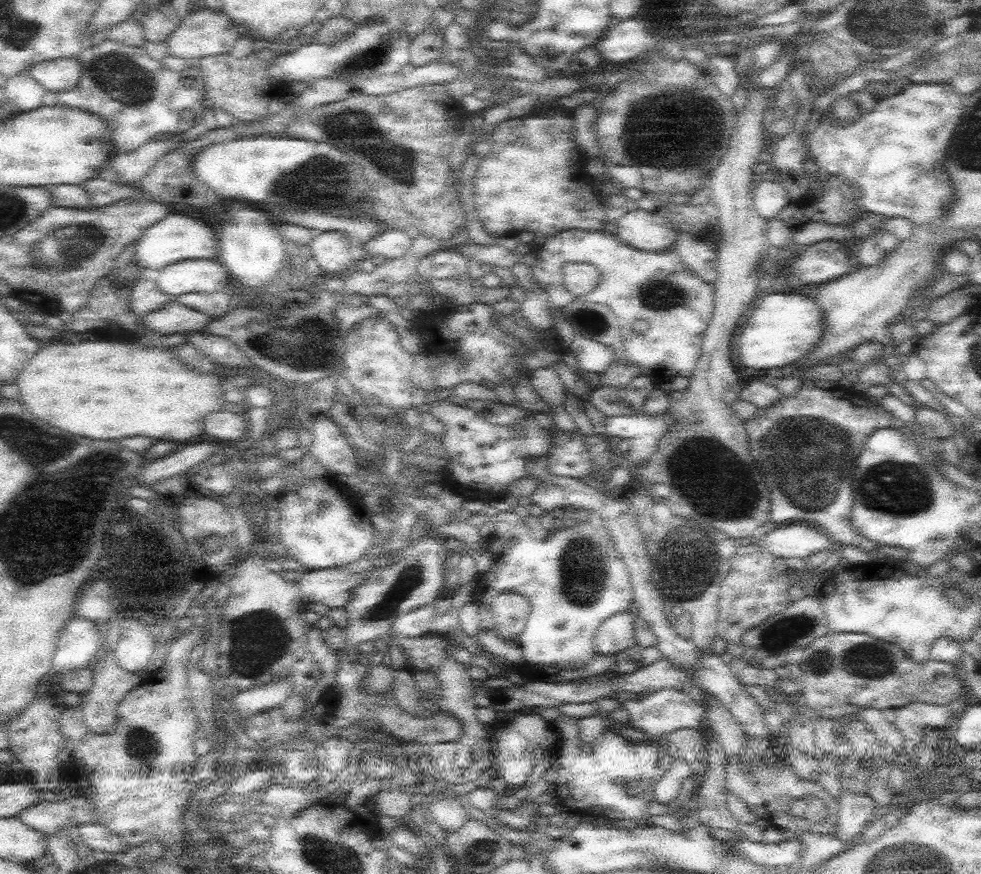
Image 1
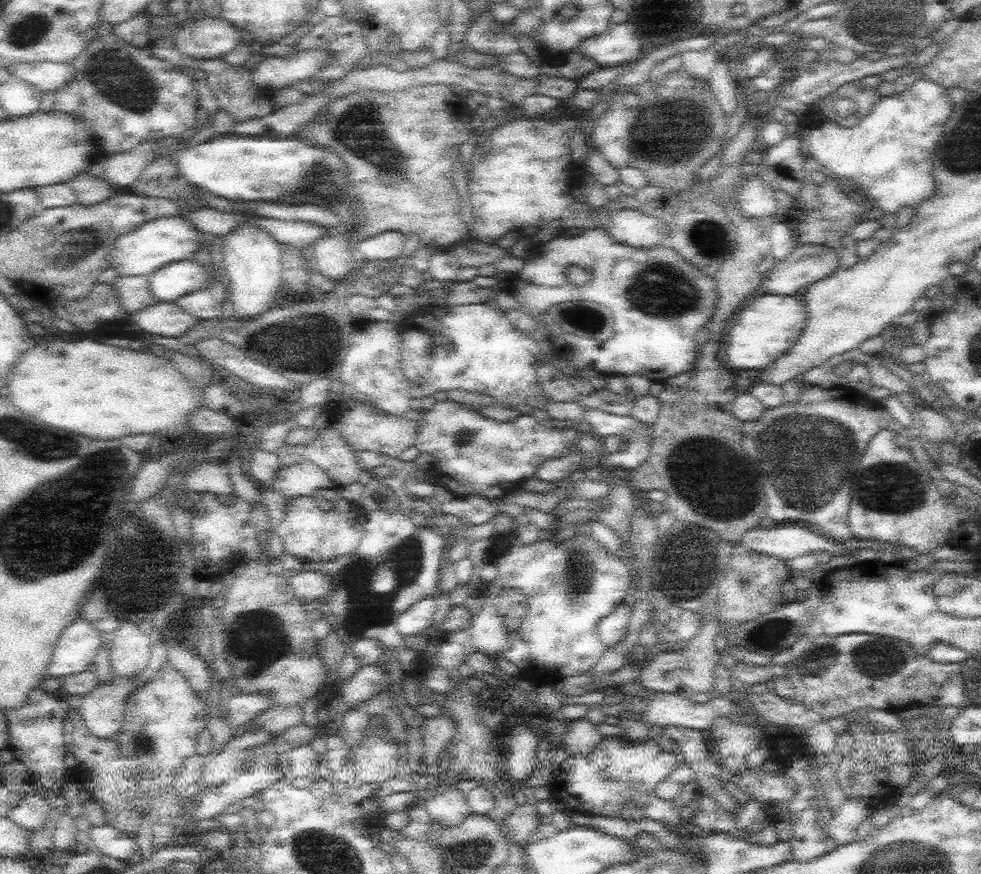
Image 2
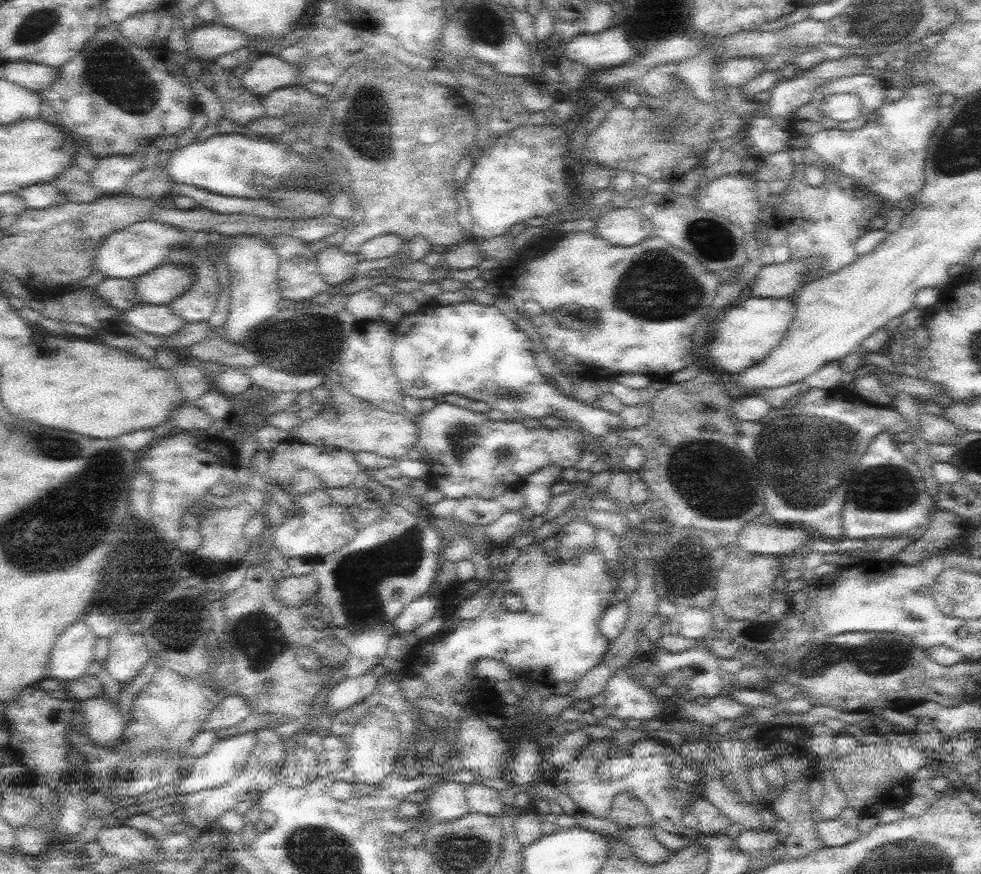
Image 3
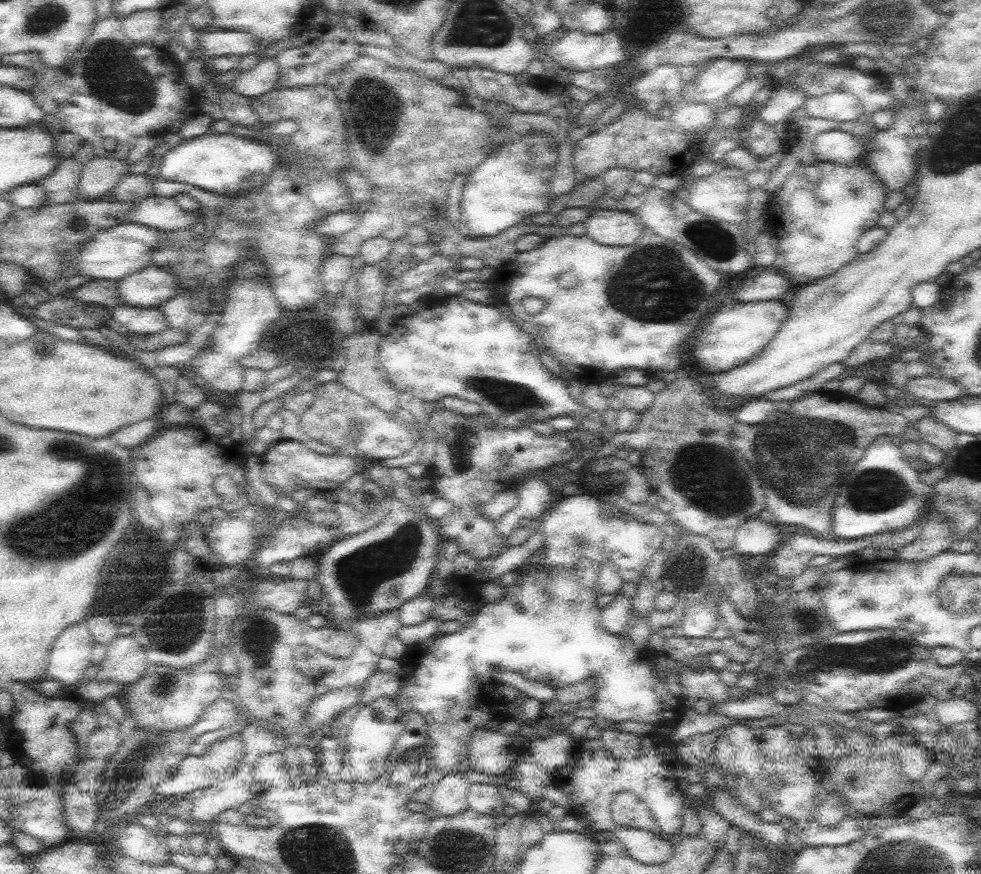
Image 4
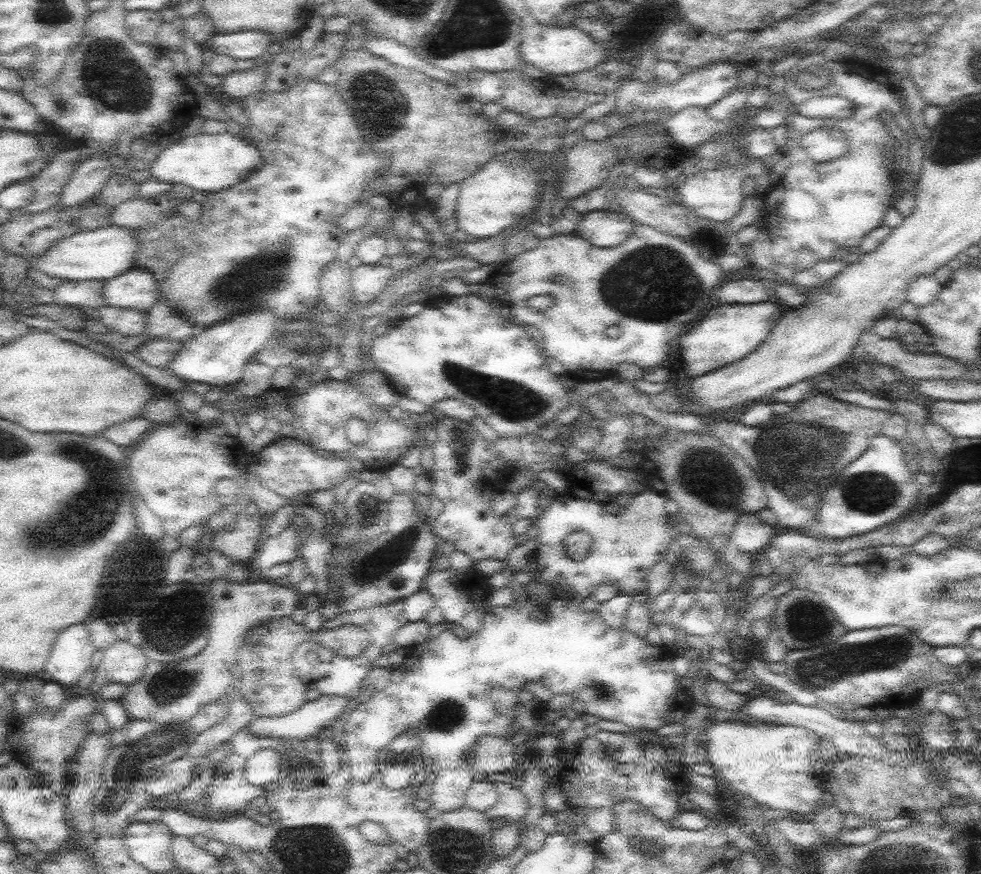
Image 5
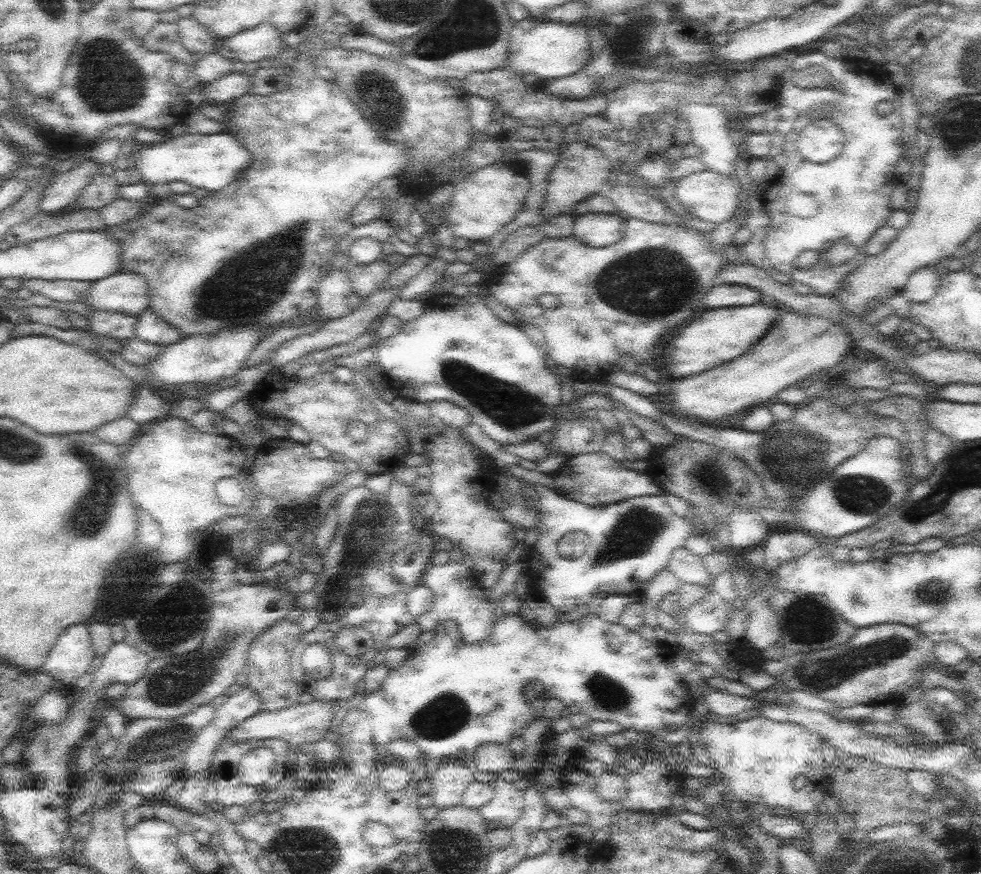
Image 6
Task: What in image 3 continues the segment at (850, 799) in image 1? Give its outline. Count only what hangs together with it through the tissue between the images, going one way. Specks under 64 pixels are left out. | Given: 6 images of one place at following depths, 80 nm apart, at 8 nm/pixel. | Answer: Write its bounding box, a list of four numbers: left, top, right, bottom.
[818,806,862,847]

